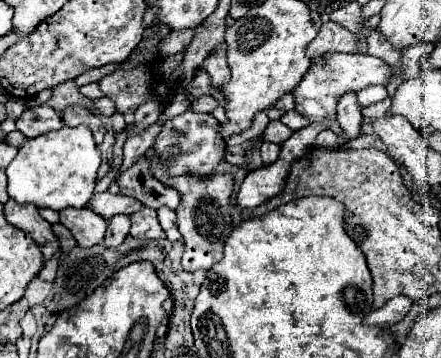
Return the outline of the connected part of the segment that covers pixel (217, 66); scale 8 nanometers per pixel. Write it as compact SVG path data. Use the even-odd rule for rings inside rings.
M220 44L218 48L214 48L208 54L208 58L202 64L202 70L206 70L210 74L212 86L216 90L220 90L220 86L230 80L230 68L228 68L228 62L226 62L226 44Z

